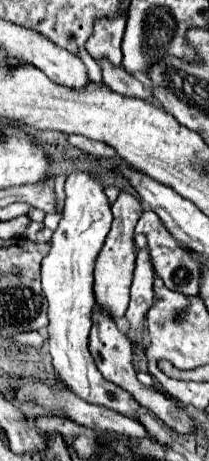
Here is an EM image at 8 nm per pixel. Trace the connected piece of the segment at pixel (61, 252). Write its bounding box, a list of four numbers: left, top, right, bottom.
[42,171,140,421]

